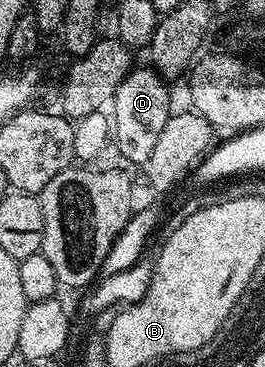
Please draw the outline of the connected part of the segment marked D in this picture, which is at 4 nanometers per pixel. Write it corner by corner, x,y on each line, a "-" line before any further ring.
136,67
129,70
127,76
116,89
112,100
112,108
114,107
114,115
112,113
114,145
116,141
119,153
134,165
142,167
148,163
162,129
172,114
170,93
167,88
169,89
167,82
154,69

